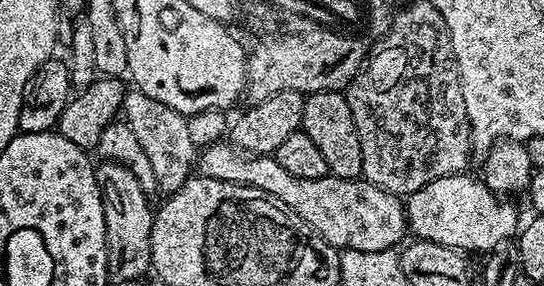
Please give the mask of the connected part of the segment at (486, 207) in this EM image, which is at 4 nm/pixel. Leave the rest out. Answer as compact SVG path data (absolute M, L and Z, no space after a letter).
M470 173L449 175L432 181L416 189L416 193L405 196L404 206L408 231L414 239L427 239L456 247L463 253L495 251L513 240L520 230L518 211L510 201L500 201L499 196L491 192L481 178L473 179Z

